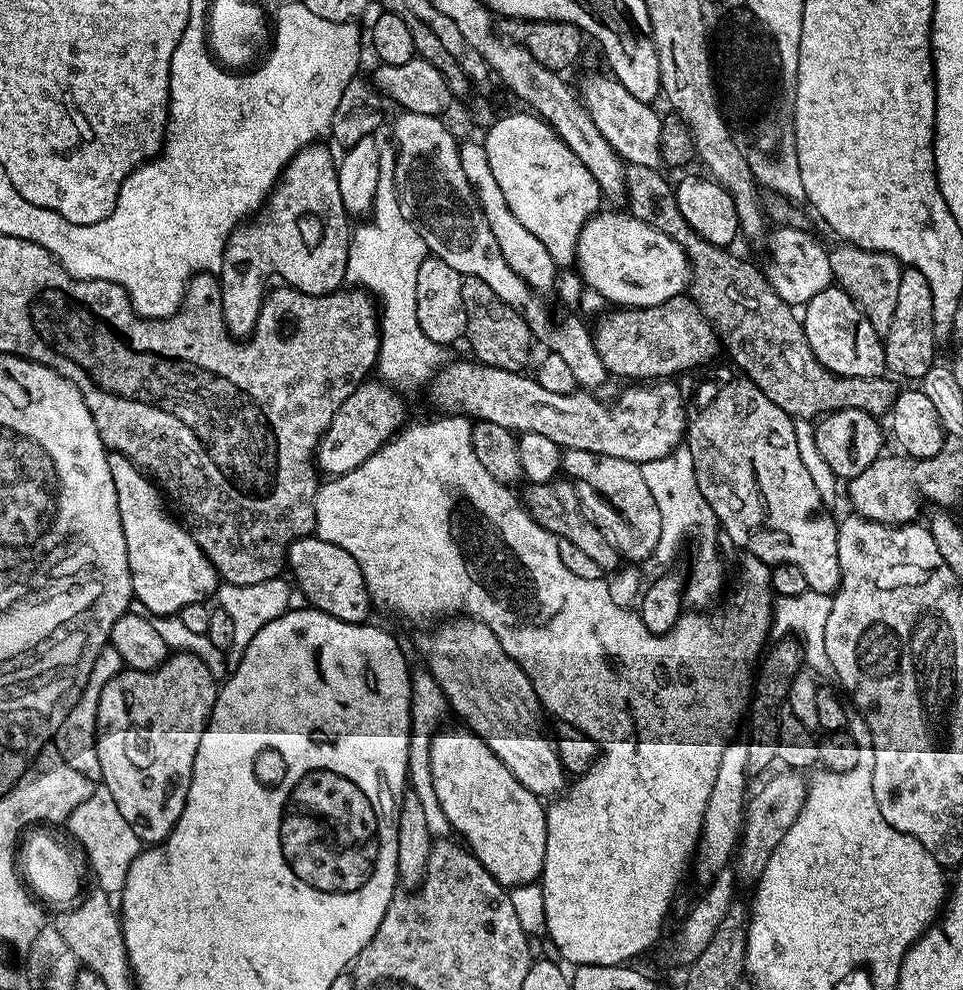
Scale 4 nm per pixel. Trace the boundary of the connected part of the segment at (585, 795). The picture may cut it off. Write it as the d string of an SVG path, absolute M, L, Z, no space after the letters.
M440 414L437 420L424 420L421 424L409 423L407 426L401 427L400 431L392 437L388 443L383 444L376 453L370 458L366 458L366 462L362 462L362 466L358 466L354 470L350 470L344 476L328 478L316 489L316 523L321 529L317 531L317 536L324 542L331 542L334 546L342 546L342 550L346 550L346 554L350 554L350 558L354 558L354 562L358 562L358 566L362 570L362 578L368 587L368 597L372 599L373 605L378 609L388 607L392 612L401 612L408 620L420 624L423 620L435 621L437 618L447 617L449 614L467 614L471 619L483 620L486 626L490 626L490 630L494 630L494 634L498 638L498 642L502 646L502 650L506 650L506 654L510 658L514 658L514 662L518 662L518 666L522 666L522 670L530 678L530 682L534 686L534 690L538 694L543 711L551 714L553 717L565 720L574 725L578 730L582 730L591 738L601 750L595 766L590 769L586 775L571 781L570 787L559 798L553 799L546 808L546 858L544 859L544 870L542 873L542 885L544 884L544 892L540 888L539 883L528 884L522 887L513 888L509 893L511 901L514 904L514 912L518 915L518 920L522 923L522 928L529 936L542 933L548 927L548 936L552 939L552 944L572 963L572 966L581 964L628 964L635 958L639 952L644 952L656 939L660 936L660 927L664 924L664 919L668 916L668 907L672 904L672 898L676 890L676 886L680 880L680 875L689 867L690 861L693 859L694 849L700 836L700 825L703 818L703 812L706 810L710 797L710 790L713 789L714 780L717 777L718 766L722 760L722 754L729 741L733 739L732 731L736 728L736 723L740 720L740 715L745 715L746 701L750 696L750 672L748 676L748 664L755 665L758 657L761 655L760 647L764 644L764 639L769 639L772 628L772 606L774 593L772 591L772 568L762 563L756 556L745 555L744 565L740 568L740 581L736 584L736 593L732 596L732 605L725 610L721 616L716 616L711 620L710 617L704 616L708 614L692 614L696 616L681 615L676 625L669 632L656 635L643 625L639 611L632 608L623 608L622 606L614 606L613 600L610 598L610 590L608 589L608 580L601 578L578 578L578 574L573 574L570 570L566 570L566 566L562 563L562 558L558 555L558 540L555 536L548 533L542 526L538 526L538 522L534 522L534 518L528 513L528 509L524 507L521 497L516 496L511 487L506 484L496 483L496 479L492 477L492 469L489 465L480 461L479 456L474 454L474 446L472 445L472 425L473 421L464 414Z

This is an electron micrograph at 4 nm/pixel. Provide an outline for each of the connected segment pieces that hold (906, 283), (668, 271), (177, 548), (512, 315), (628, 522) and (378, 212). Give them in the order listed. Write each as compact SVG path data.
M904 268L904 273L902 274L902 282L898 286L898 307L894 309L894 323L891 324L890 330L884 335L884 366L885 369L893 377L901 378L900 376L905 376L908 380L915 380L915 382L920 382L924 375L932 368L933 365L937 363L938 358L936 358L936 327L938 327L938 321L936 315L932 313L934 310L934 298L932 297L932 291L930 290L930 282L926 282L926 274L924 272L919 272L916 268Z
M601 210L584 223L582 234L576 243L575 267L580 267L580 276L585 280L587 287L601 295L604 302L612 306L625 308L645 308L665 304L670 298L685 295L690 284L690 269L688 259L674 242L662 230L642 222L637 216L627 214L622 210Z
M109 452L108 465L118 494L118 514L126 538L126 558L135 603L140 603L145 613L165 618L177 615L191 604L204 604L211 596L213 599L218 592L214 566L183 523L164 509L166 500L160 489L122 454Z
M464 277L462 282L462 298L466 306L468 331L466 344L472 347L471 355L479 363L497 368L518 372L527 369L528 359L532 356L534 339L527 322L514 309L502 302L494 291L490 290L480 278Z
M570 448L561 455L560 467L565 477L593 488L624 519L624 524L632 535L628 540L628 552L626 548L627 559L628 556L632 559L629 561L640 562L636 560L648 559L651 561L655 557L658 538L662 534L662 517L658 514L657 503L654 502L645 479L642 478L639 464L626 458L610 458L599 456L590 450Z
M381 147L378 190L372 203L370 219L355 225L352 240L348 244L348 265L344 279L357 289L367 290L378 301L379 379L397 390L405 390L416 388L424 382L426 384L445 367L446 348L445 345L430 342L430 338L422 334L422 326L418 326L418 266L430 253L418 230L403 217L399 209L395 191L395 164L395 147Z

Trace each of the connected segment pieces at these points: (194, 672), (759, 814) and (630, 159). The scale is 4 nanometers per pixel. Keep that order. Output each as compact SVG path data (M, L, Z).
M177 650L152 672L128 668L102 686L95 734L100 780L109 788L119 813L126 818L127 825L134 830L141 845L162 843L170 830L174 830L186 806L194 754L198 754L198 742L202 742L204 728L212 716L217 691L218 682L211 676L206 664L190 652Z
M780 770L777 776L769 775L764 785L747 797L744 805L744 824L740 829L739 845L735 849L734 871L737 885L755 886L762 878L762 870L766 870L766 862L770 862L770 854L778 850L778 842L794 826L798 814L804 805L808 793L809 781L803 780L796 770Z
M611 75L588 76L578 87L578 96L584 108L590 114L594 126L610 142L610 146L620 156L621 160L628 164L638 166L650 166L659 169L661 167L660 153L660 127L661 113L655 112L652 104L638 102L626 86L622 86Z

